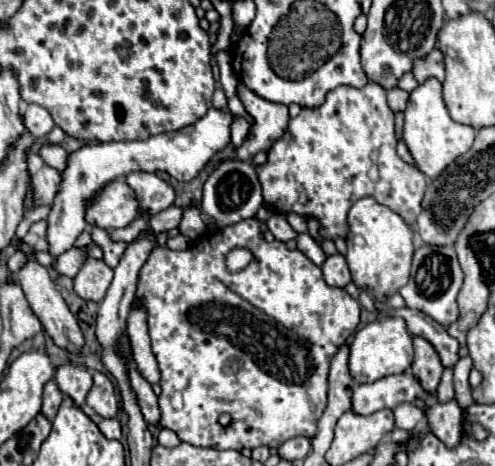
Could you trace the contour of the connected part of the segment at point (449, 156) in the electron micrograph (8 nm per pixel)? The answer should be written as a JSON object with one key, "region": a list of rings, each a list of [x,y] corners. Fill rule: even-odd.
{"region":[[[429,77],[425,83],[421,83],[417,89],[411,91],[407,109],[405,109],[405,129],[403,139],[419,167],[425,175],[435,179],[447,165],[451,165],[463,151],[469,151],[471,143],[475,141],[475,129],[469,125],[461,125],[451,119],[443,95],[441,95],[441,83],[435,77]]]}

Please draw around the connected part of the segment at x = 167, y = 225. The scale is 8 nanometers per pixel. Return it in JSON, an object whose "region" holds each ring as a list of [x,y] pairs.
{"region":[[[171,205],[169,209],[161,211],[159,215],[149,217],[149,229],[153,229],[157,235],[161,231],[171,231],[173,227],[179,227],[181,217],[183,217],[183,211],[177,211],[177,207]]]}

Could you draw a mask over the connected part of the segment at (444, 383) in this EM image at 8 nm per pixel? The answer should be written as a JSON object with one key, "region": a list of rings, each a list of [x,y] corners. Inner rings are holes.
{"region":[[[444,368],[437,388],[437,399],[440,403],[447,403],[454,398],[453,368]]]}

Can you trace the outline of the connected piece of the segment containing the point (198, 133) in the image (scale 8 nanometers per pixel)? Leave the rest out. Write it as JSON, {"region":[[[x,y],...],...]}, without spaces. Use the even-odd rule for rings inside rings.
{"region":[[[211,107],[211,111],[193,125],[183,129],[153,135],[147,141],[119,141],[119,143],[89,143],[69,153],[67,165],[61,171],[61,185],[53,199],[51,211],[47,215],[47,241],[49,253],[59,257],[63,251],[71,249],[75,239],[85,231],[87,221],[83,219],[87,203],[95,199],[99,187],[109,181],[125,177],[131,171],[167,171],[177,181],[191,181],[199,171],[211,161],[215,153],[225,149],[231,141],[231,123],[235,117],[229,111]]]}

